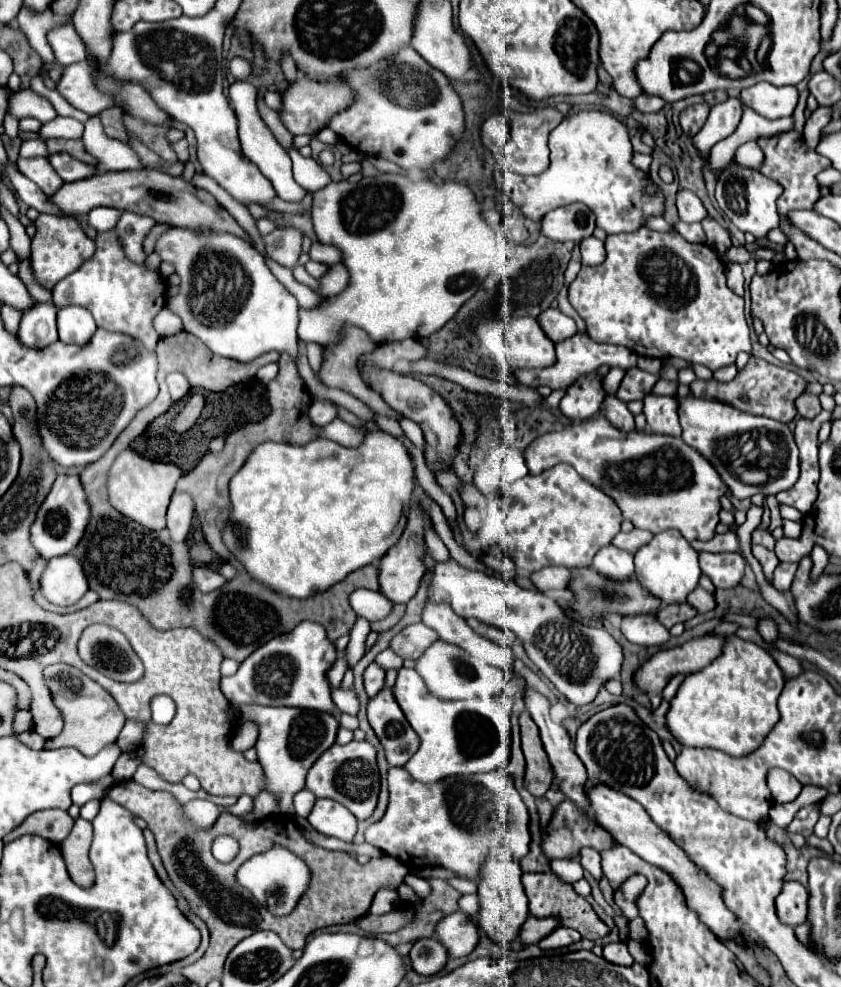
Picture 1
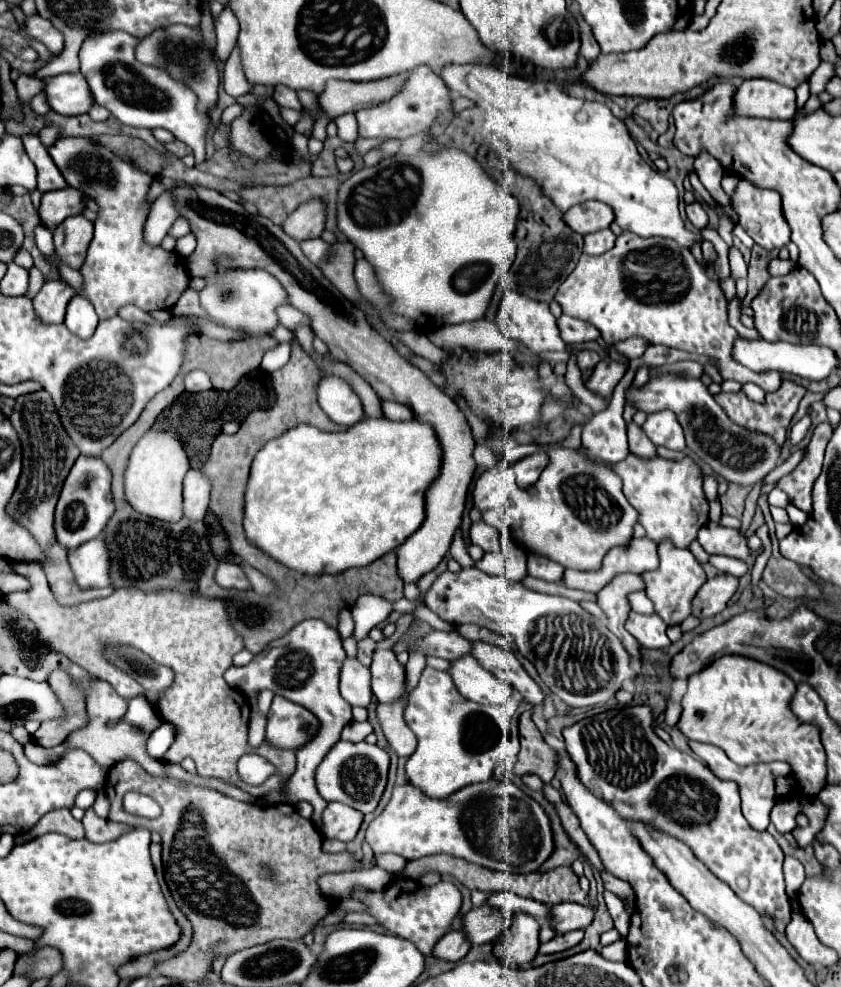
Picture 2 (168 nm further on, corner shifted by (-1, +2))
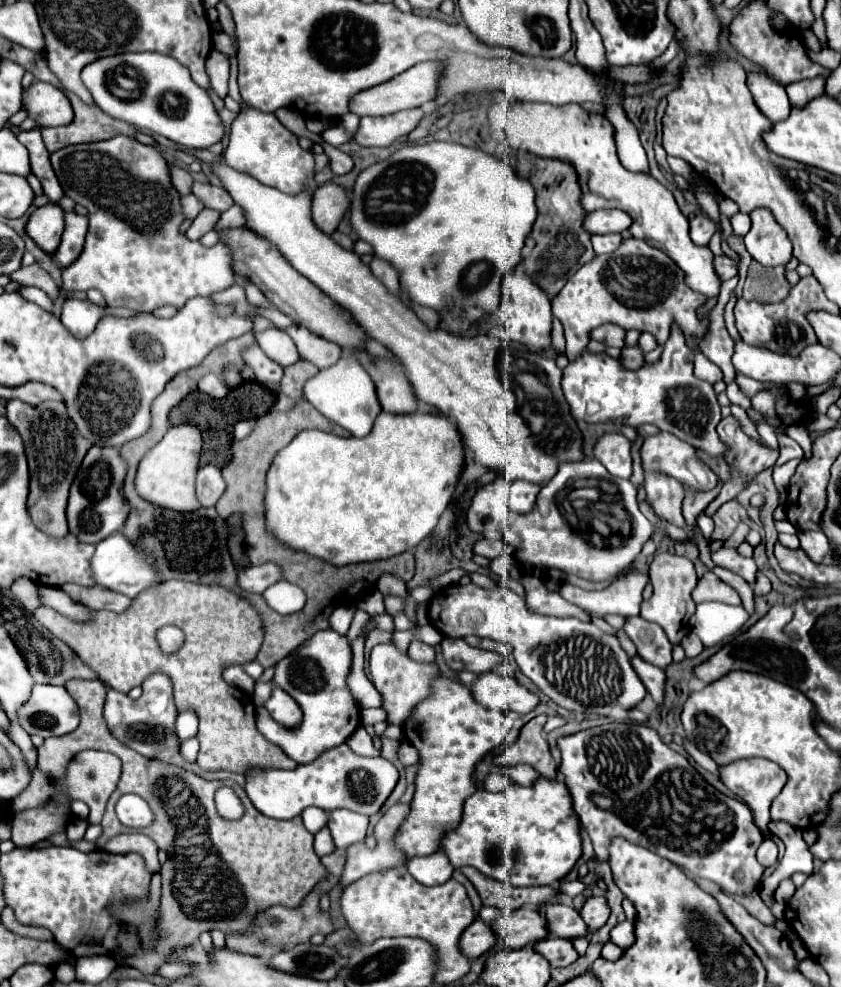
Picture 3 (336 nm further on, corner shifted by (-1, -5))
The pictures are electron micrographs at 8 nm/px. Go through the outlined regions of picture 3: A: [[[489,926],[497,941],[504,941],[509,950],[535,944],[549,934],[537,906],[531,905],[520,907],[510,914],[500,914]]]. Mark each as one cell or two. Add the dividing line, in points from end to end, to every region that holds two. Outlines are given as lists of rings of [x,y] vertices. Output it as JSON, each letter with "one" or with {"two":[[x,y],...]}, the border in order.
{"A":"one"}

